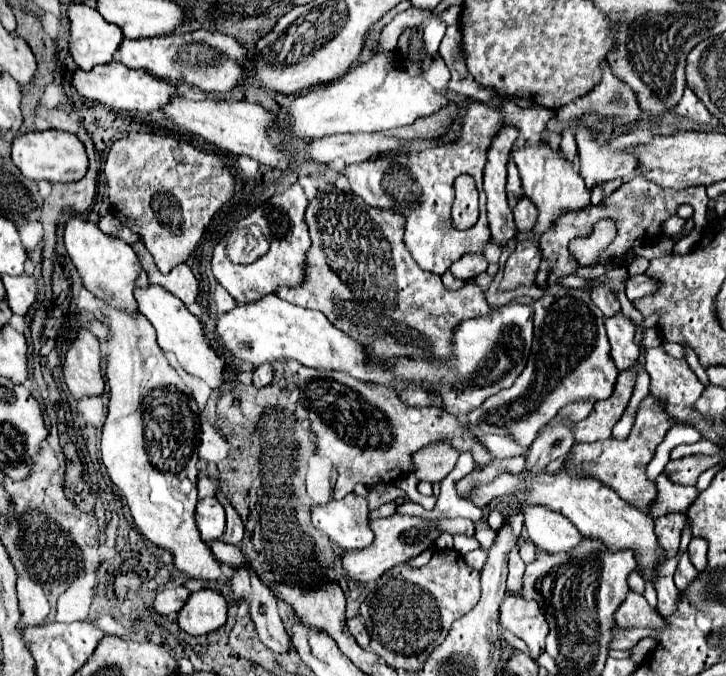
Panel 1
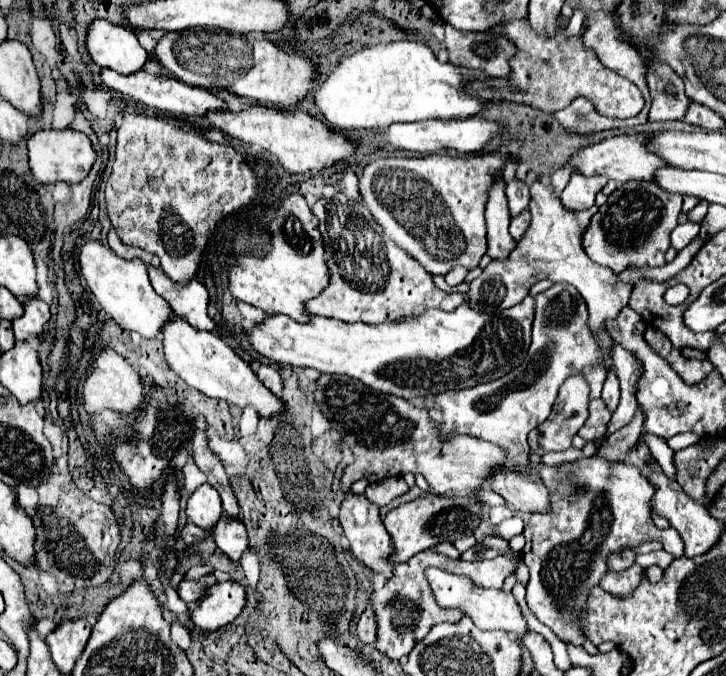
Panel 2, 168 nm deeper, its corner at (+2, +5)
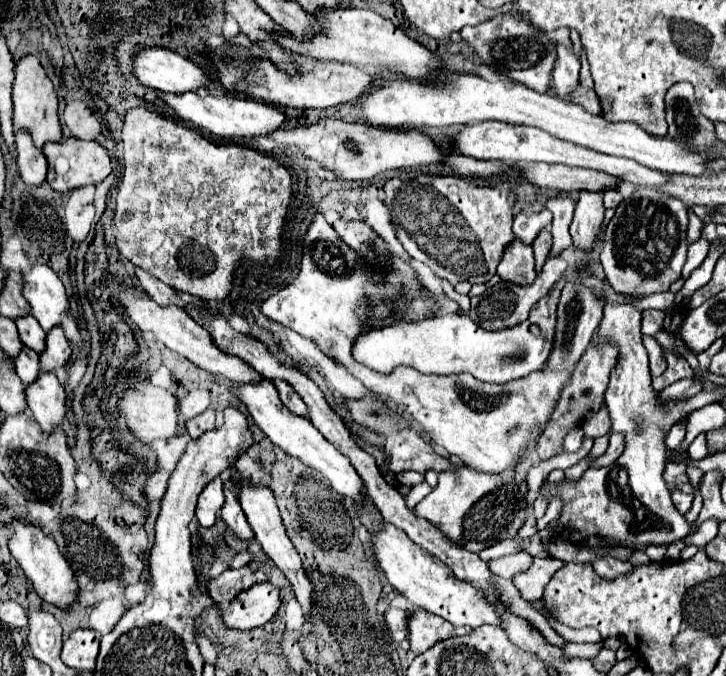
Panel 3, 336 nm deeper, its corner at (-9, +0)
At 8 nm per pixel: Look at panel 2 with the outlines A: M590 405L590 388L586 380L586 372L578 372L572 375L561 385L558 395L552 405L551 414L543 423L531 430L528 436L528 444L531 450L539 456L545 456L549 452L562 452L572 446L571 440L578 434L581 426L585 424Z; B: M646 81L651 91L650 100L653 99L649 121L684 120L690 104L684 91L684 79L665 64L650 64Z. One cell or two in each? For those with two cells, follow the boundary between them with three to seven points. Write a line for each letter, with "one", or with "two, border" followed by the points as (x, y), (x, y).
A: one
B: one

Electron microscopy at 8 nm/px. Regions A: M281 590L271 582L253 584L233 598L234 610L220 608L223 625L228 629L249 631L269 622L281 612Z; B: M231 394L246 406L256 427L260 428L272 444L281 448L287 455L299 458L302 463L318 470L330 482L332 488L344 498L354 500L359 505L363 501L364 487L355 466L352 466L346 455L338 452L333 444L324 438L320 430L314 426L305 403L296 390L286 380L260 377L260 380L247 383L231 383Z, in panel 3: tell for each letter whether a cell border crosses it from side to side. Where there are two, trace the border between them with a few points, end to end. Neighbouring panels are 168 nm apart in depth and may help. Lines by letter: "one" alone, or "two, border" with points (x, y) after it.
A: one
B: two, border (272, 380), (271, 382), (279, 393), (279, 399), (294, 413), (307, 416)

